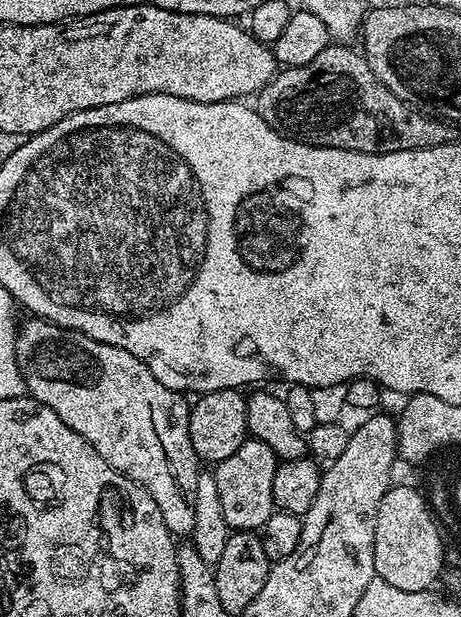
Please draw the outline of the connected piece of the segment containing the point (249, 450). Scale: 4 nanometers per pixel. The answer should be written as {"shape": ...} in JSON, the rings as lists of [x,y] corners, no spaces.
{"shape":[[[246,438],[243,446],[235,450],[223,462],[215,465],[213,477],[219,486],[219,502],[223,505],[223,518],[227,518],[230,529],[239,532],[257,532],[271,518],[275,511],[271,486],[275,479],[275,470],[279,463],[267,442]]]}

